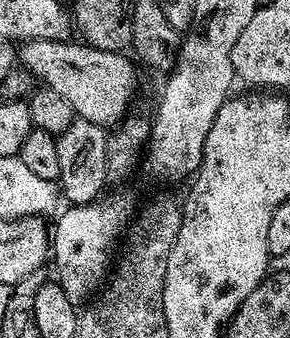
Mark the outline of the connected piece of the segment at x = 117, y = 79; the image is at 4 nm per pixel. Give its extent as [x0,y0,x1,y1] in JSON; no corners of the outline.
[20,39,138,129]

